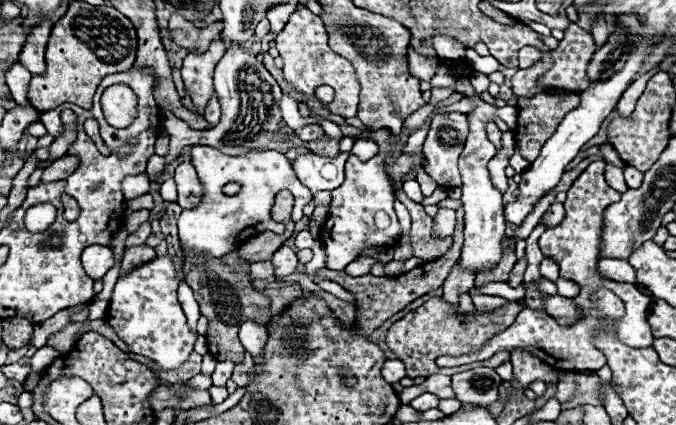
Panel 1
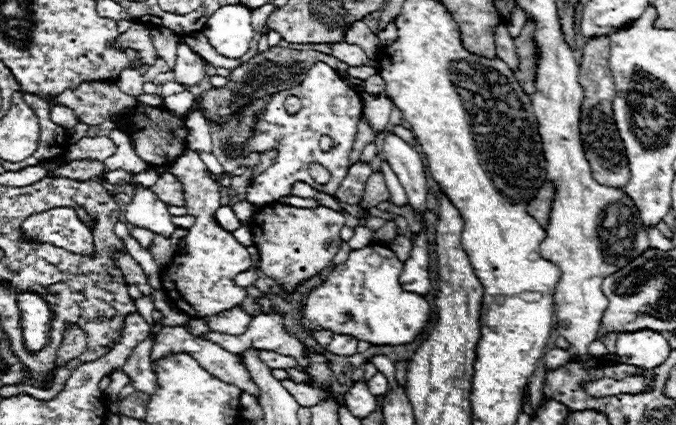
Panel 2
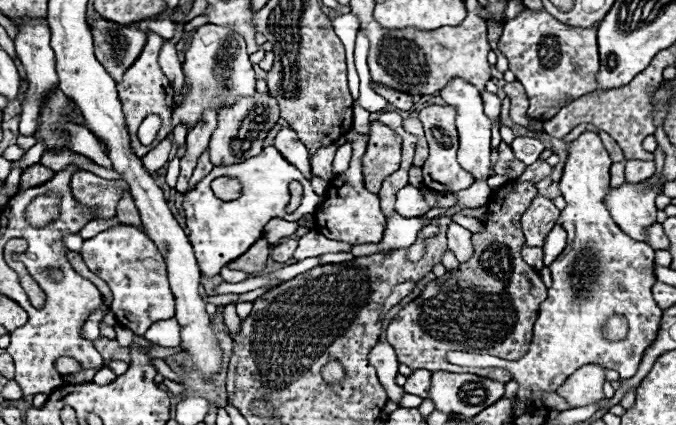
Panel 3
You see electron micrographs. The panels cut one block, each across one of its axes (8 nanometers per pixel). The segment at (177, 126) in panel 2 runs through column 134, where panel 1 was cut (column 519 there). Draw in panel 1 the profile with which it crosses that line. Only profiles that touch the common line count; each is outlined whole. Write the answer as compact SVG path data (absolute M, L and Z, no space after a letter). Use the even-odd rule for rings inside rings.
M548 92L548 94L536 94L534 98L520 98L518 100L518 126L514 130L516 138L516 150L528 160L534 162L540 156L540 146L552 136L564 114L568 110L574 110L580 104L580 94L572 92Z

